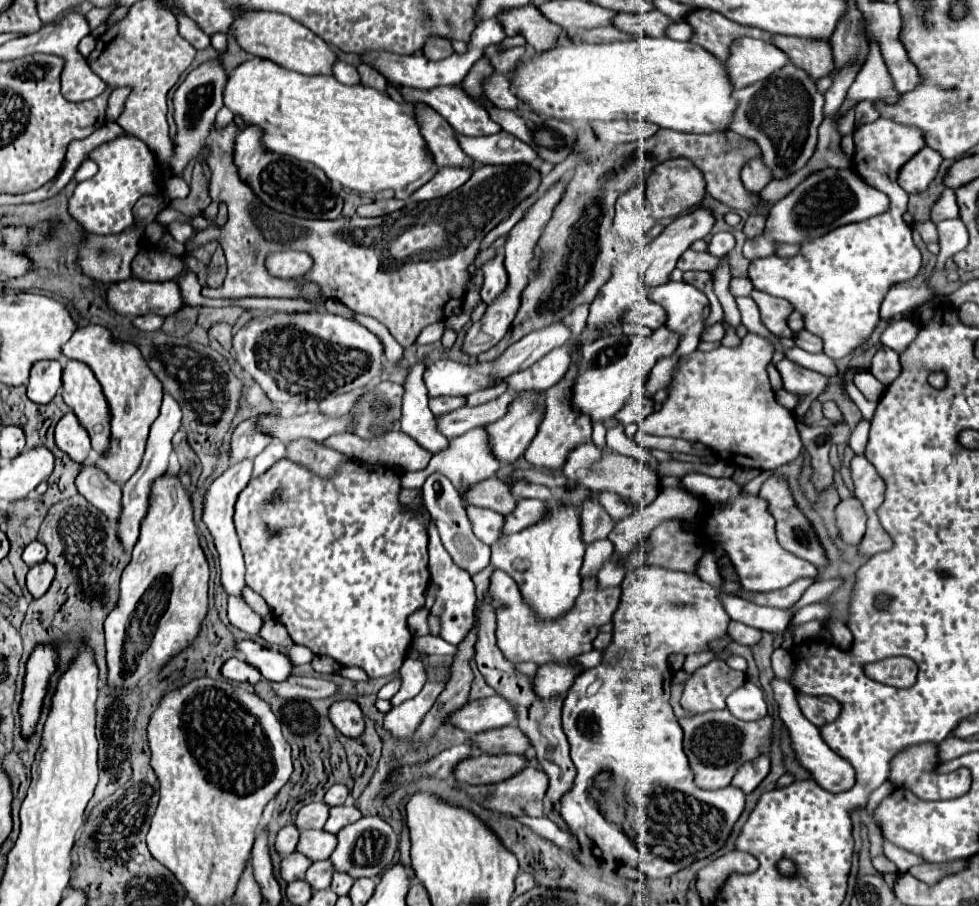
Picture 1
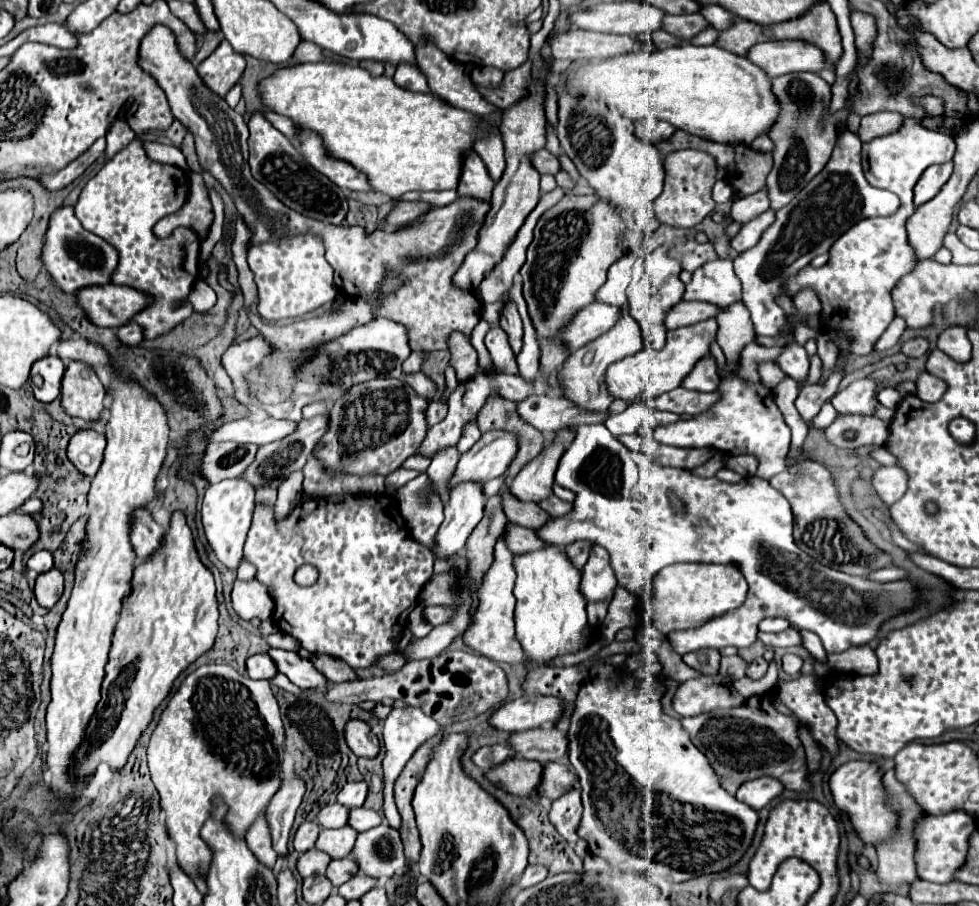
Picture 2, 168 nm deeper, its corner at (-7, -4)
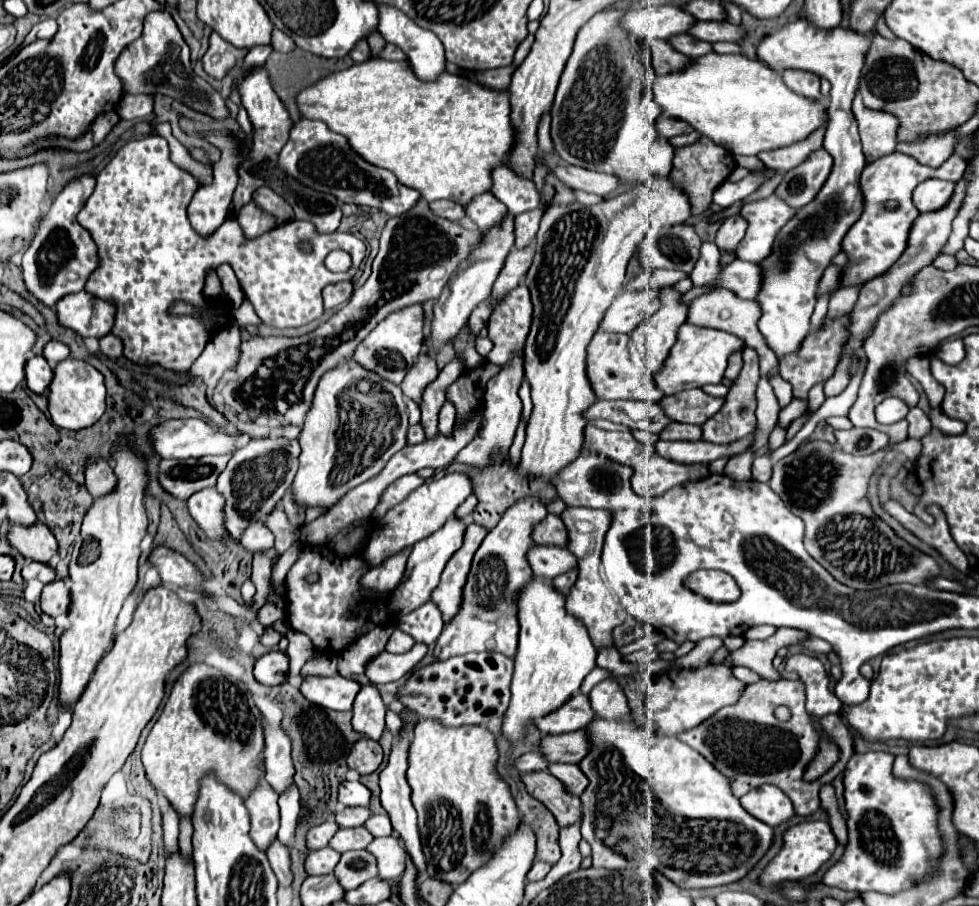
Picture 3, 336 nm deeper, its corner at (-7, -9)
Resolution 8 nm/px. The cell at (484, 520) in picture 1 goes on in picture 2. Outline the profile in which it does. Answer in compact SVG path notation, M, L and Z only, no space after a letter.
M507 523L503 527L501 539L511 553L527 553L531 549L539 549L545 545L545 541L541 541L533 529L525 529L525 527L515 525L515 523Z

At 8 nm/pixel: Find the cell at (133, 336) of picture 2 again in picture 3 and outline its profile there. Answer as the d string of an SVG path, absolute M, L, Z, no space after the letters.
M107 334L99 340L99 350L107 356L107 358L119 358L123 354L123 344L119 342L119 338L115 338L113 334Z

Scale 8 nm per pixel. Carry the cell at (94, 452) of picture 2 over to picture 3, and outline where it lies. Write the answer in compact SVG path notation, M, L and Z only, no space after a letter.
M97 458L95 462L87 464L85 478L87 478L85 486L93 498L101 498L101 496L113 492L117 486L117 476L103 458Z

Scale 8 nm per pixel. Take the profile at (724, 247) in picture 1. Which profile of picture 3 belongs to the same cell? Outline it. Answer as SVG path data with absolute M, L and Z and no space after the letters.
M771 194L769 198L745 204L741 216L749 222L749 226L743 242L739 244L737 258L761 262L771 256L775 238L779 230L795 216L795 208L791 208L777 194Z

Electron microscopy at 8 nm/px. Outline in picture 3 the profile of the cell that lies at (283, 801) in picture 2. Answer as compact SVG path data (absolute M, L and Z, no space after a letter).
M263 718L265 736L265 780L281 794L293 782L295 768L291 762L291 738L281 726L269 726Z

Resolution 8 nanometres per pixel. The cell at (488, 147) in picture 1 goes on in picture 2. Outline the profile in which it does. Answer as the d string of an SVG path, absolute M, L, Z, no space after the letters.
M539 149L539 151L535 151L531 163L533 163L533 167L535 167L541 175L543 175L543 173L551 173L551 175L555 175L555 173L561 169L559 161L557 161L547 149Z

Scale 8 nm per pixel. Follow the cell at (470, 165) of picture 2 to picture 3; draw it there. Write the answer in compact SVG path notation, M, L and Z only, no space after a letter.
M481 194L479 198L473 198L473 202L465 206L465 210L467 210L467 216L483 232L499 226L507 216L507 206L499 202L493 194Z

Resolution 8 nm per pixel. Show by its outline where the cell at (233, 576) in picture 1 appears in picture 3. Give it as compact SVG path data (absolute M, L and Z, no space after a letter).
M203 488L187 498L187 508L205 534L215 540L227 534L223 522L223 498L219 498L215 488Z

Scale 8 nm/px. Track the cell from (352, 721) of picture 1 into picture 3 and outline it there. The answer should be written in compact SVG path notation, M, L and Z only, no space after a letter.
M361 738L359 742L355 742L349 758L349 768L357 770L361 776L375 772L381 762L383 762L383 750L379 746L379 742L371 740L371 738Z

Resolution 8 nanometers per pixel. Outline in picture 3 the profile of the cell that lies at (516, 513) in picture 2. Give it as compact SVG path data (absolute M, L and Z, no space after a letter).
M547 514L547 518L543 522L539 522L539 526L535 526L533 540L535 540L535 544L541 544L541 546L565 548L567 546L567 528L559 516Z

